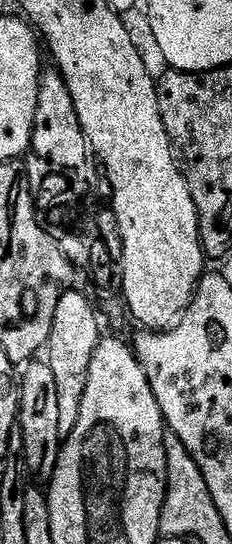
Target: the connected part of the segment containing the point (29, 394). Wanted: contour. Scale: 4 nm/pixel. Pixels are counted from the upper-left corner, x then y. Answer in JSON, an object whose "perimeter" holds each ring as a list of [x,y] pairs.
{"perimeter":[[[32,361],[22,368],[19,383],[19,420],[17,431],[23,440],[22,466],[36,484],[50,484],[57,469],[61,436],[57,429],[57,381],[45,361]]]}

